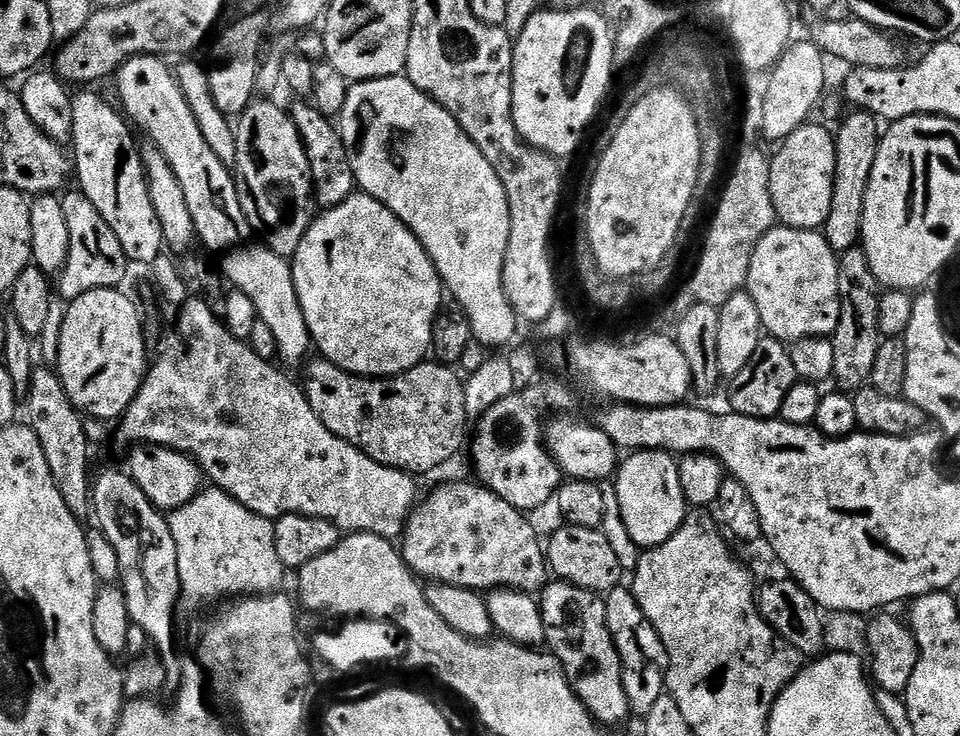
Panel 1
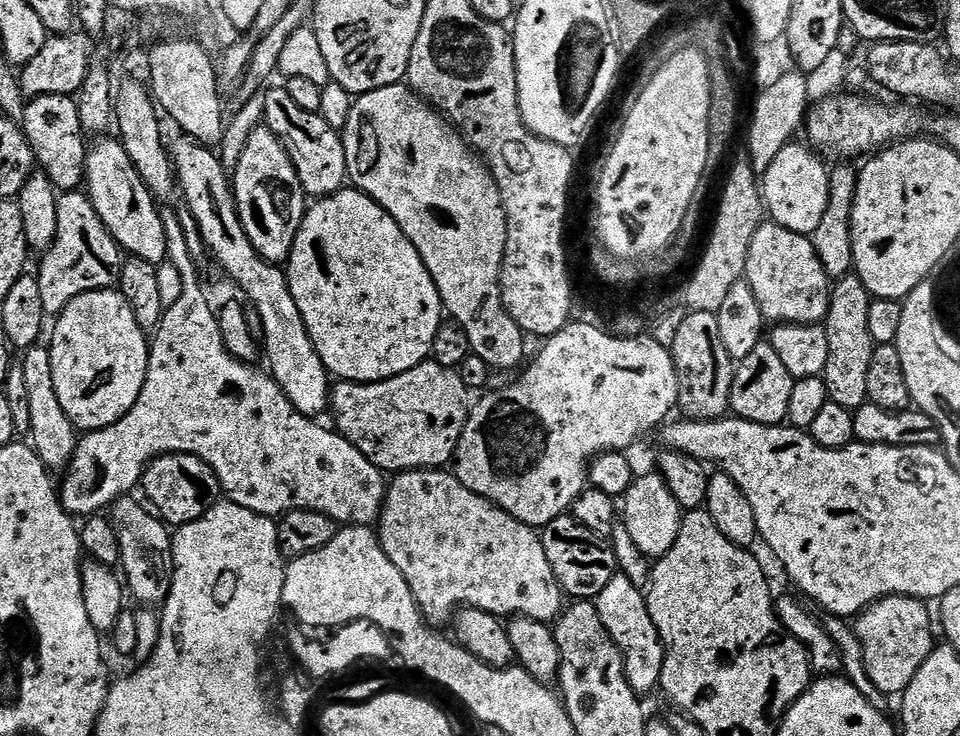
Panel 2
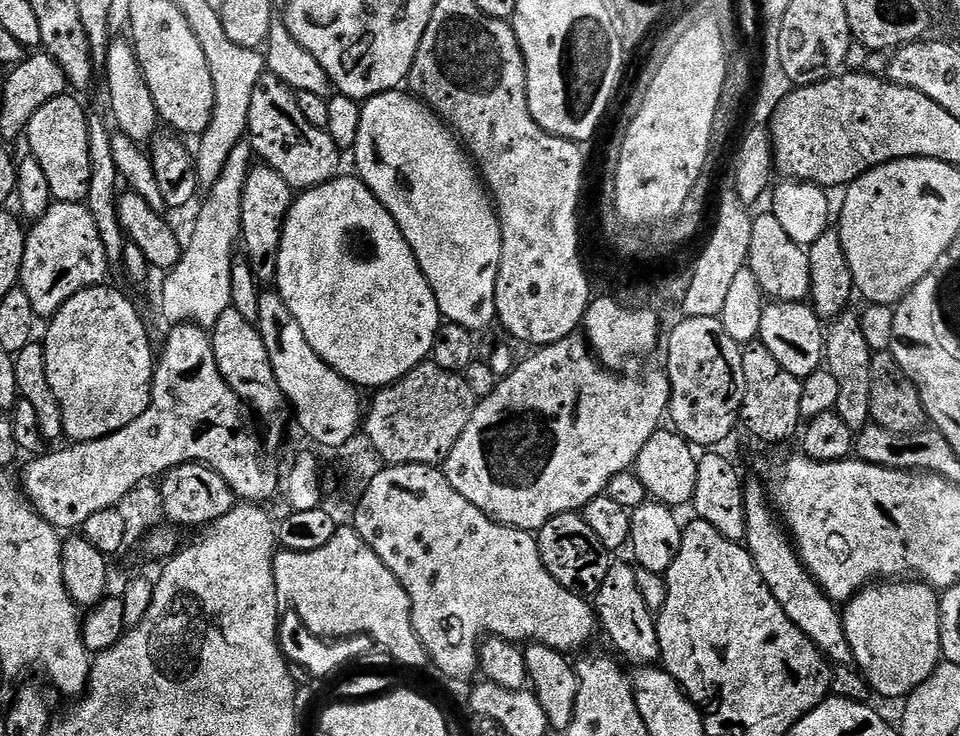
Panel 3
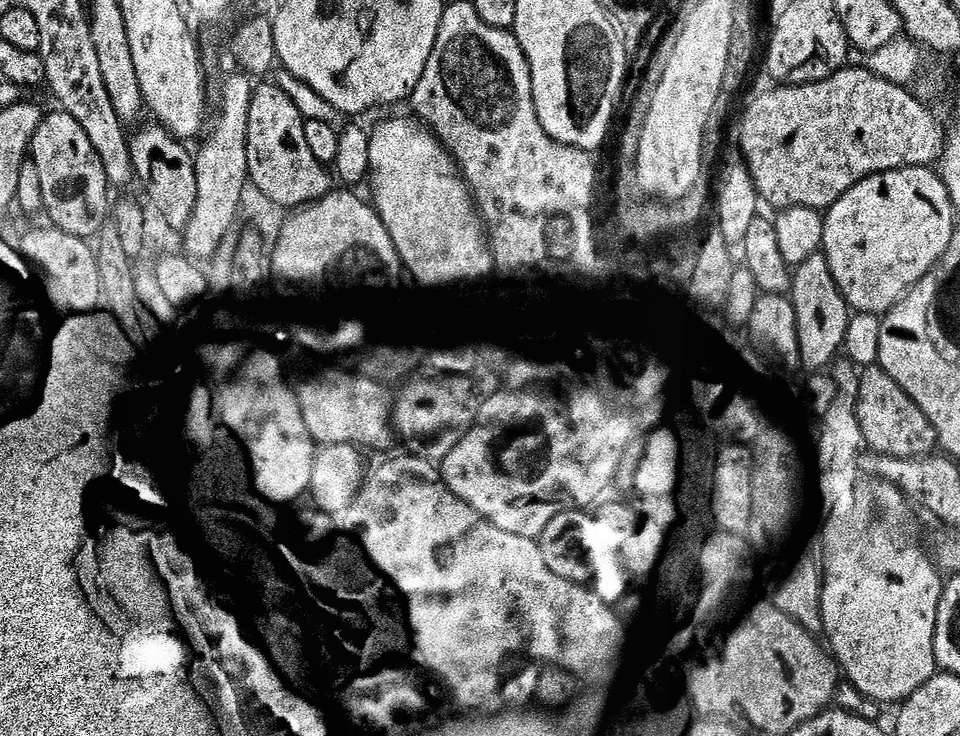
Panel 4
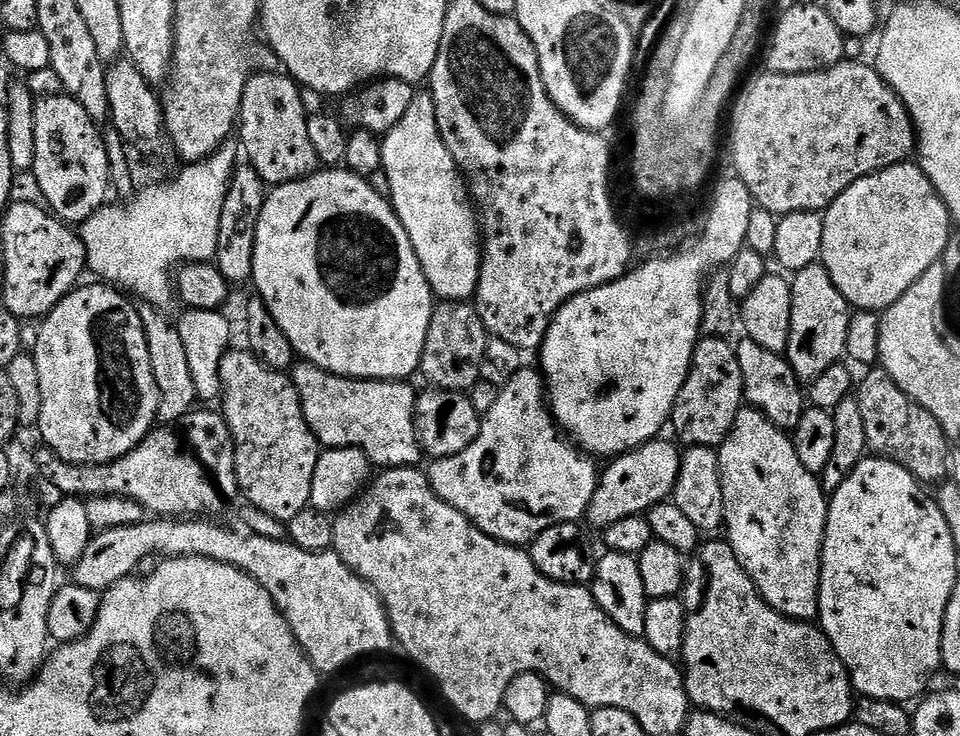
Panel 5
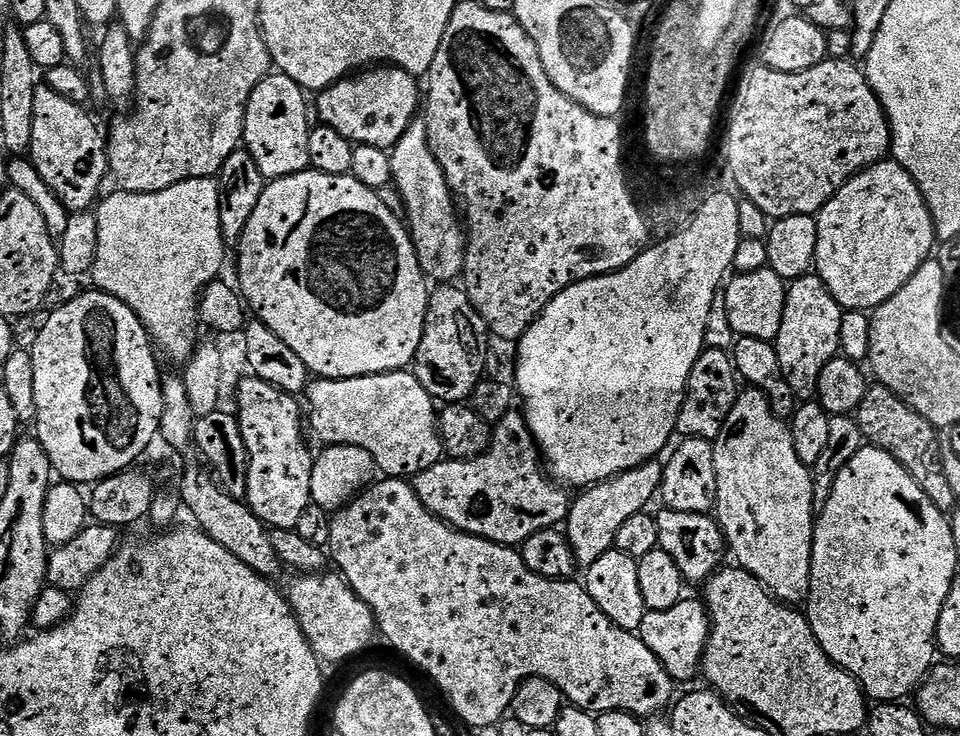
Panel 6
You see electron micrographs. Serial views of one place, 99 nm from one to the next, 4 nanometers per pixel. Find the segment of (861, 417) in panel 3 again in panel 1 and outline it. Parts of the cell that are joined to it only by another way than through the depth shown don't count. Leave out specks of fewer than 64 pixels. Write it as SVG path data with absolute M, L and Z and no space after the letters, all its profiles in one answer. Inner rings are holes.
M857 246L841 252L838 259L840 317L836 332L830 338L834 346L832 380L839 391L855 394L859 388L869 387L882 339L878 326L878 302L882 286L874 278L874 270L870 270L870 262L866 262L863 248Z

